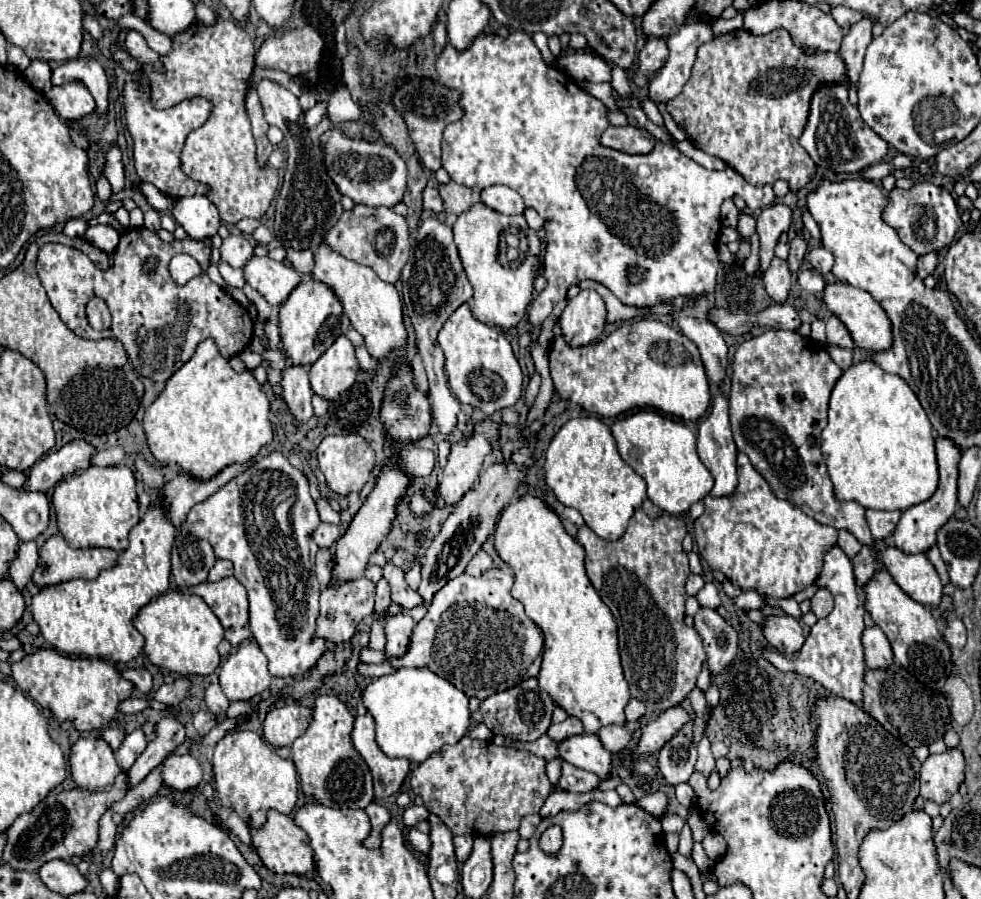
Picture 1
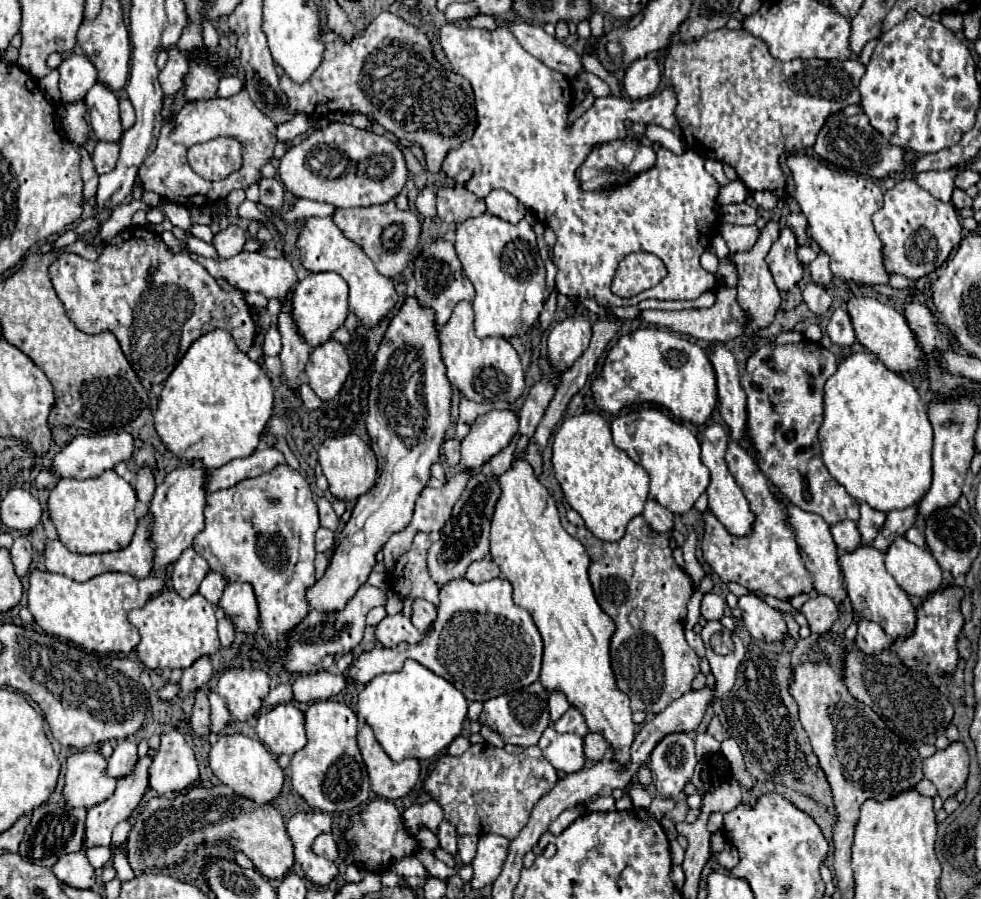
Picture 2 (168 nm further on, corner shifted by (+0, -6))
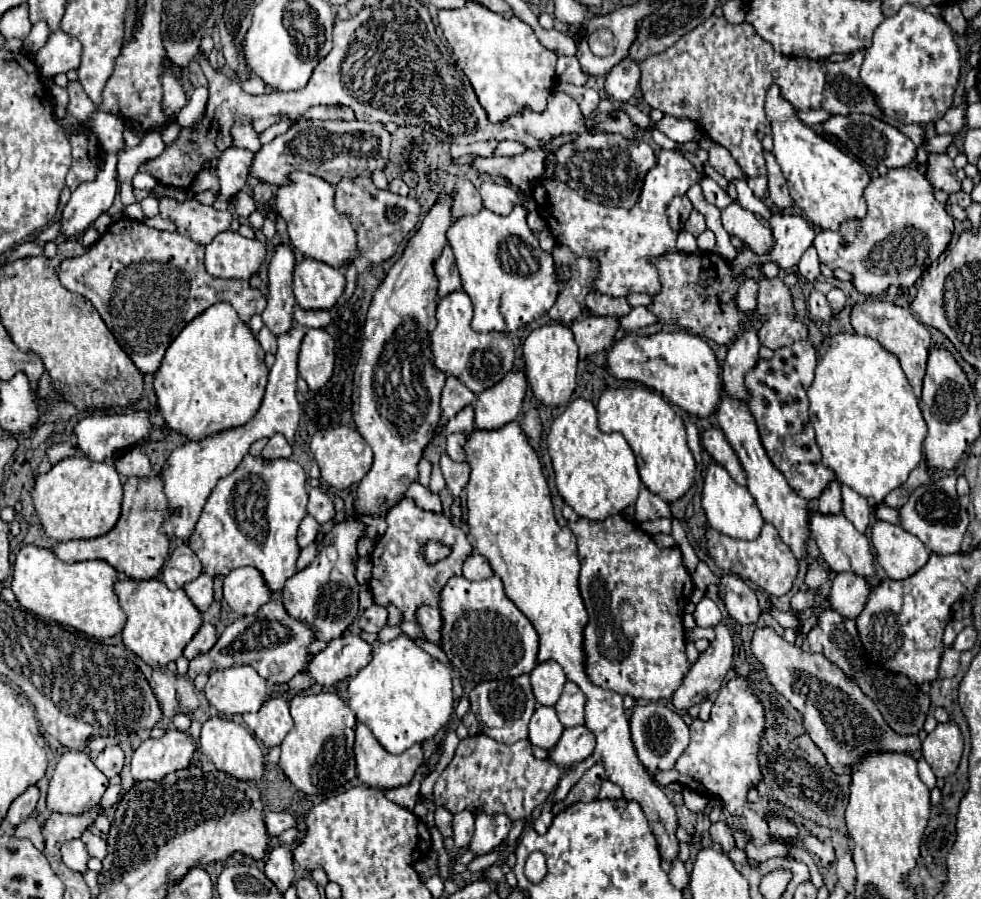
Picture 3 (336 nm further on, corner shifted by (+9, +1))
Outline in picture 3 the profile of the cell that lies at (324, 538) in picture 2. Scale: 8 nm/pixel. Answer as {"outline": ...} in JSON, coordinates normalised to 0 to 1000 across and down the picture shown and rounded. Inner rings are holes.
{"outline":[[[312,573],[304,586],[304,597],[302,597],[304,608],[308,611],[308,608],[320,604],[322,595],[324,595],[324,580],[320,580],[318,573]]]}

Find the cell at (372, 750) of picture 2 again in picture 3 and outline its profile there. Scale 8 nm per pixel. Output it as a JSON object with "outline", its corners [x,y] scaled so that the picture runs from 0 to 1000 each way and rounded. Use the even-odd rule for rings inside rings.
{"outline":[[[363,806],[363,826],[361,826],[361,842],[363,842],[363,862],[365,867],[375,875],[387,875],[387,878],[400,878],[400,875],[412,875],[420,869],[426,851],[432,849],[432,833],[428,826],[418,831],[416,835],[408,840],[396,838],[379,818],[379,813],[371,806]]]}

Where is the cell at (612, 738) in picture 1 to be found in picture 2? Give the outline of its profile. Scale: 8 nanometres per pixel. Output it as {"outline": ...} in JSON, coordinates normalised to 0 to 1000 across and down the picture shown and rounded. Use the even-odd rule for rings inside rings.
{"outline":[[[600,814],[596,819],[596,836],[598,836],[598,843],[604,845],[604,848],[611,848],[619,836],[621,836],[621,825],[609,816],[609,814]]]}

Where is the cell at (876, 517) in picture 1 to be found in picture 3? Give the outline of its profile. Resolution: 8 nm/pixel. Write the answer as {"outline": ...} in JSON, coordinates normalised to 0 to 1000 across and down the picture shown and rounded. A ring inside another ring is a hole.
{"outline":[[[858,539],[858,571],[862,573],[864,580],[869,580],[869,584],[877,593],[883,591],[883,586],[887,582],[887,573],[889,573],[887,560],[862,539]]]}

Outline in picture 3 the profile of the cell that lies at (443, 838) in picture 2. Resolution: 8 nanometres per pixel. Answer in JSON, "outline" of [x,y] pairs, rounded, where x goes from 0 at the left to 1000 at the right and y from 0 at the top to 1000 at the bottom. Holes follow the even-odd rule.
{"outline":[[[444,898],[444,920],[453,931],[461,931],[461,904],[453,898]]]}

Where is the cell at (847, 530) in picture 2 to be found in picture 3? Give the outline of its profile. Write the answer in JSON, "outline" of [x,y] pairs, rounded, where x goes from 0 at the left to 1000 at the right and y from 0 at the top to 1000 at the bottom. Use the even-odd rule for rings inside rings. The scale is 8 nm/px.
{"outline":[[[850,533],[834,553],[834,568],[838,571],[858,571],[858,553],[856,553],[856,537]]]}

